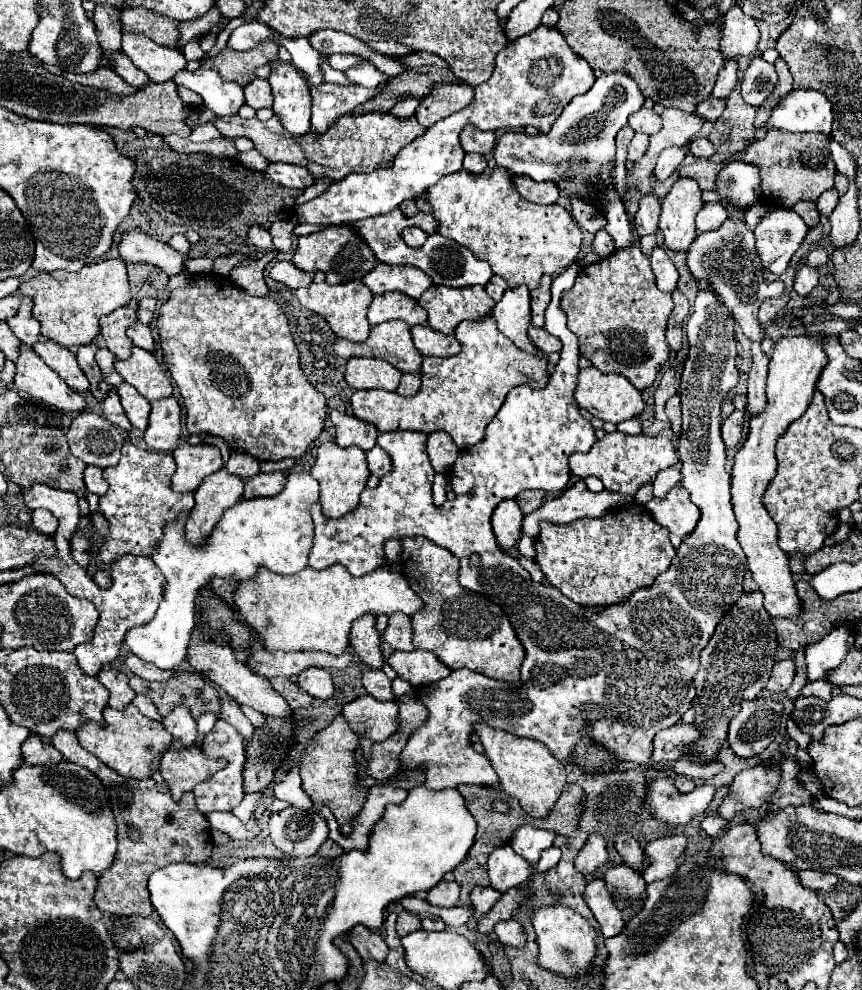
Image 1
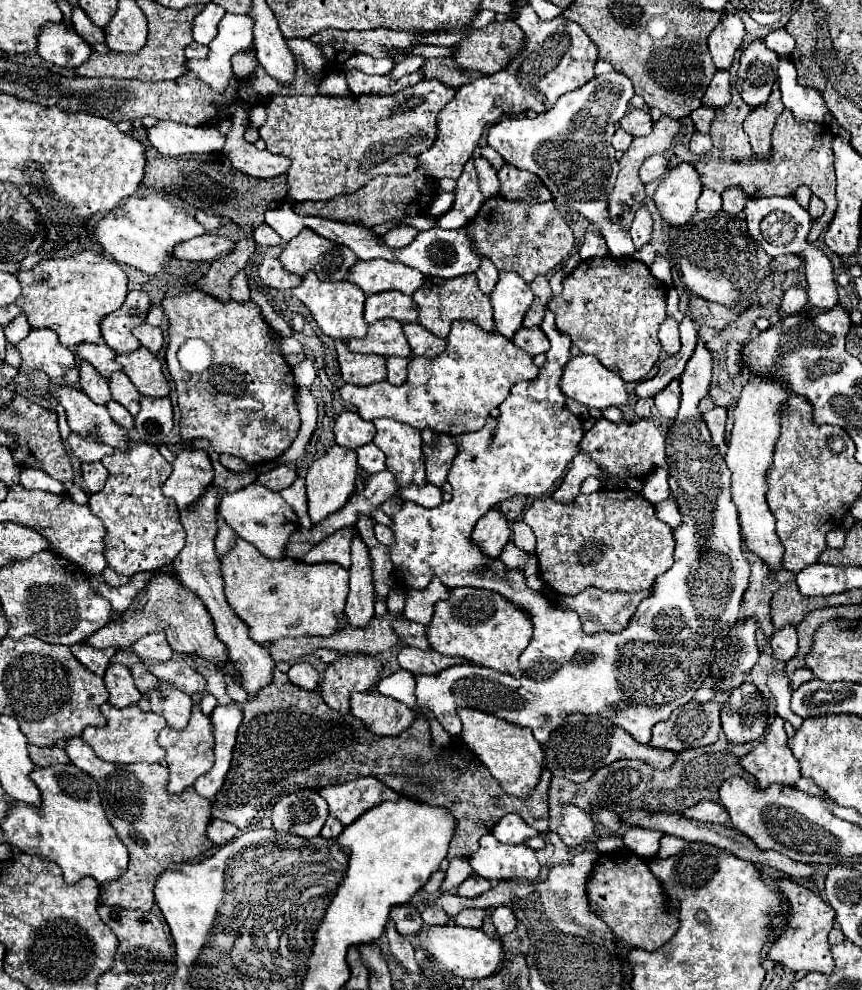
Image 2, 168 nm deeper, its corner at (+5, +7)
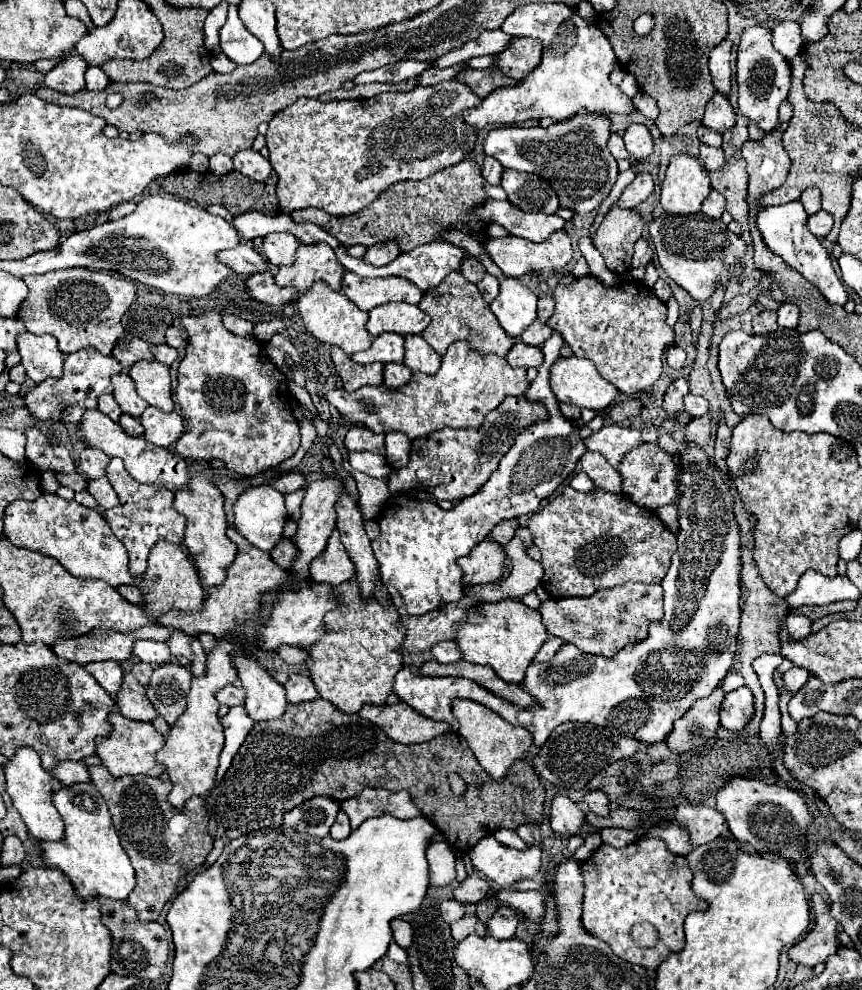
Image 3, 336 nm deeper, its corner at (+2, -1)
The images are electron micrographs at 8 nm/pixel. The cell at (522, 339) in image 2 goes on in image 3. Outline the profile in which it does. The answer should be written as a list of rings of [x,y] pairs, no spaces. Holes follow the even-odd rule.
[[[516,342],[510,350],[510,354],[506,356],[506,362],[512,366],[512,368],[538,368],[542,364],[542,350],[540,348],[532,348],[532,346],[526,346],[524,342]]]

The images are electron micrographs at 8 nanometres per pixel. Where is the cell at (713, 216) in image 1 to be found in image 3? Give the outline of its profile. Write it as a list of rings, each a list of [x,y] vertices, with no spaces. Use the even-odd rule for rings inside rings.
[[[712,190],[708,198],[702,202],[702,212],[708,214],[710,218],[720,218],[724,210],[726,210],[726,198],[718,190]]]

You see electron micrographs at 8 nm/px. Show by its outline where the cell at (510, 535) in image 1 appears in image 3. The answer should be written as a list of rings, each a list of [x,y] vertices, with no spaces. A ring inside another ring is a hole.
[[[486,538],[478,546],[474,546],[470,556],[456,560],[456,564],[462,568],[462,584],[470,588],[496,582],[502,576],[504,558],[504,548]]]

